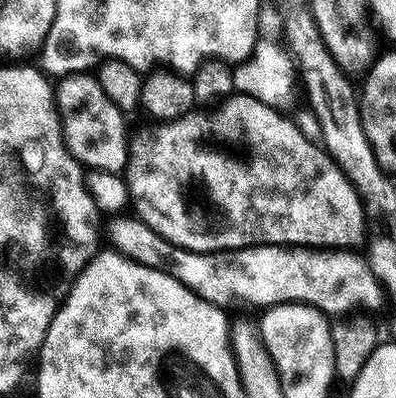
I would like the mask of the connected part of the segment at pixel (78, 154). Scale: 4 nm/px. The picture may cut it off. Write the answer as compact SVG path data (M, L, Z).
M73 71L70 77L65 77L60 82L59 80L55 85L55 96L57 99L57 113L61 116L61 133L65 137L65 146L69 149L69 154L77 161L81 162L82 166L88 167L90 170L102 169L108 173L121 173L125 168L125 164L129 162L129 142L131 140L131 133L125 130L125 121L127 121L126 114L119 111L119 107L115 107L115 103L111 103L111 99L107 99L103 87L99 87L96 76L89 71Z

